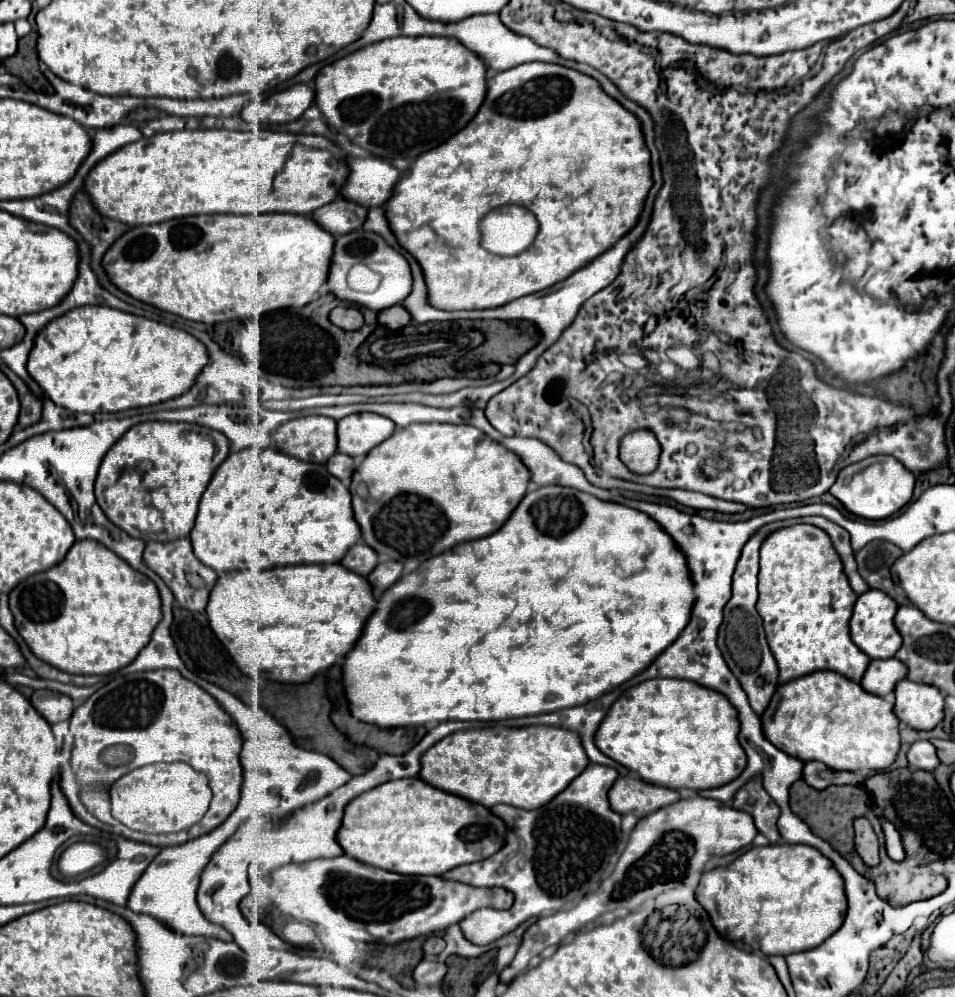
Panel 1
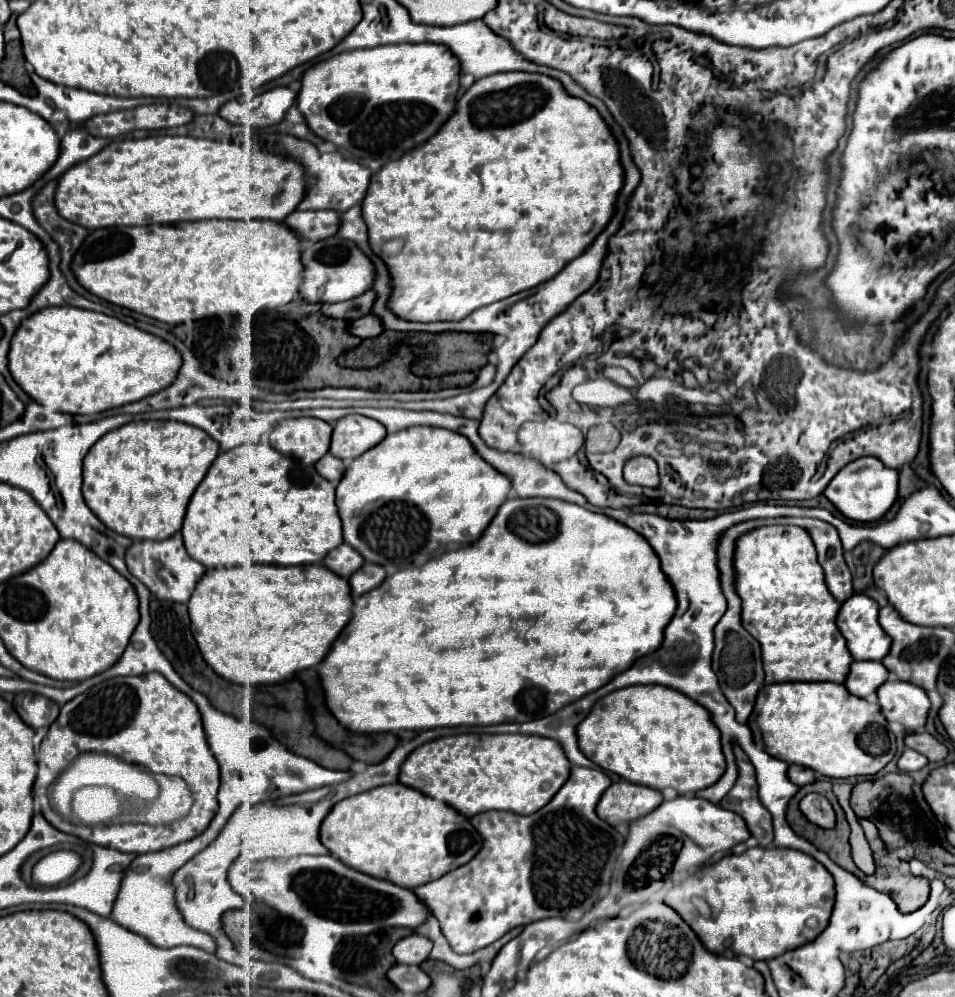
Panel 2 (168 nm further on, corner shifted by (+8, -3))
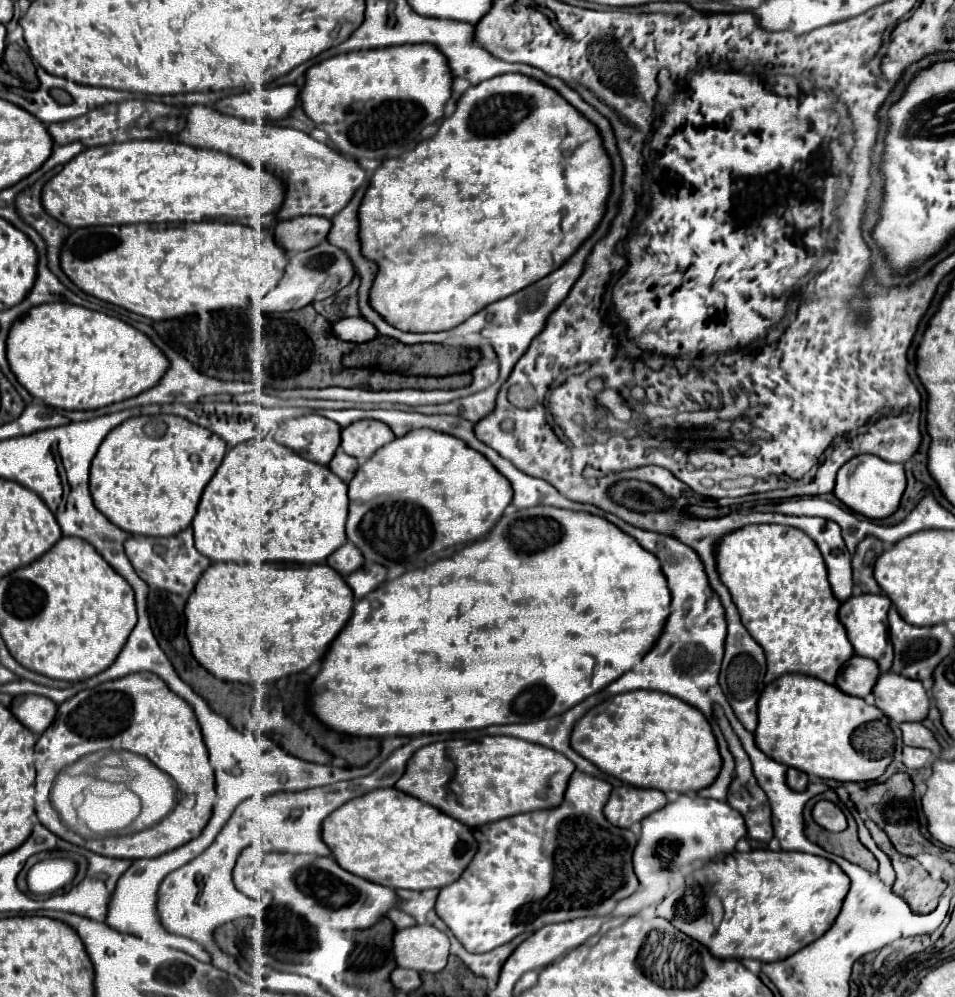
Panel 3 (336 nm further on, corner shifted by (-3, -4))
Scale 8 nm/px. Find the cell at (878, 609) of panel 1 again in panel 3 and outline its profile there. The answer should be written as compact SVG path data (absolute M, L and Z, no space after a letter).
M856 595L846 599L838 609L838 619L844 625L848 641L852 643L856 655L874 659L882 673L888 671L892 665L892 643L888 639L888 621L886 621L888 609L890 599L886 595Z

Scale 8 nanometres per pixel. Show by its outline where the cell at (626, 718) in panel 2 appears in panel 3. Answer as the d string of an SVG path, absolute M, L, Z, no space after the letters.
M660 691L620 693L592 707L570 733L570 747L602 773L634 787L696 793L720 773L718 745L706 717Z

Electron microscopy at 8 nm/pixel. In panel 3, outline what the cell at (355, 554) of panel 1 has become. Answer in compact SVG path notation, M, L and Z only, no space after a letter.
M348 541L348 543L344 543L340 549L336 549L336 551L326 559L326 563L328 563L334 571L338 571L342 577L346 577L346 575L350 575L352 571L356 571L356 567L364 565L364 557L360 555L358 547Z

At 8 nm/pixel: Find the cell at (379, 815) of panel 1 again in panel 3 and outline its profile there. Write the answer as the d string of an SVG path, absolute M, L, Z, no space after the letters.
M394 787L370 791L338 807L322 823L322 841L342 869L384 887L418 891L454 883L478 851L470 827Z

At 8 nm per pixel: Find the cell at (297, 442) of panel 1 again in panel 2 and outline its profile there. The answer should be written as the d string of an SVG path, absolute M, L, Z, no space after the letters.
M291 418L271 432L271 446L281 454L305 464L317 464L327 452L333 426L319 418Z

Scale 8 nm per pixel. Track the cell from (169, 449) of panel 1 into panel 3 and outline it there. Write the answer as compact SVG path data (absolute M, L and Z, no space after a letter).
M160 413L120 423L100 443L90 465L94 505L132 535L170 537L190 527L200 495L222 463L226 443L188 419Z

